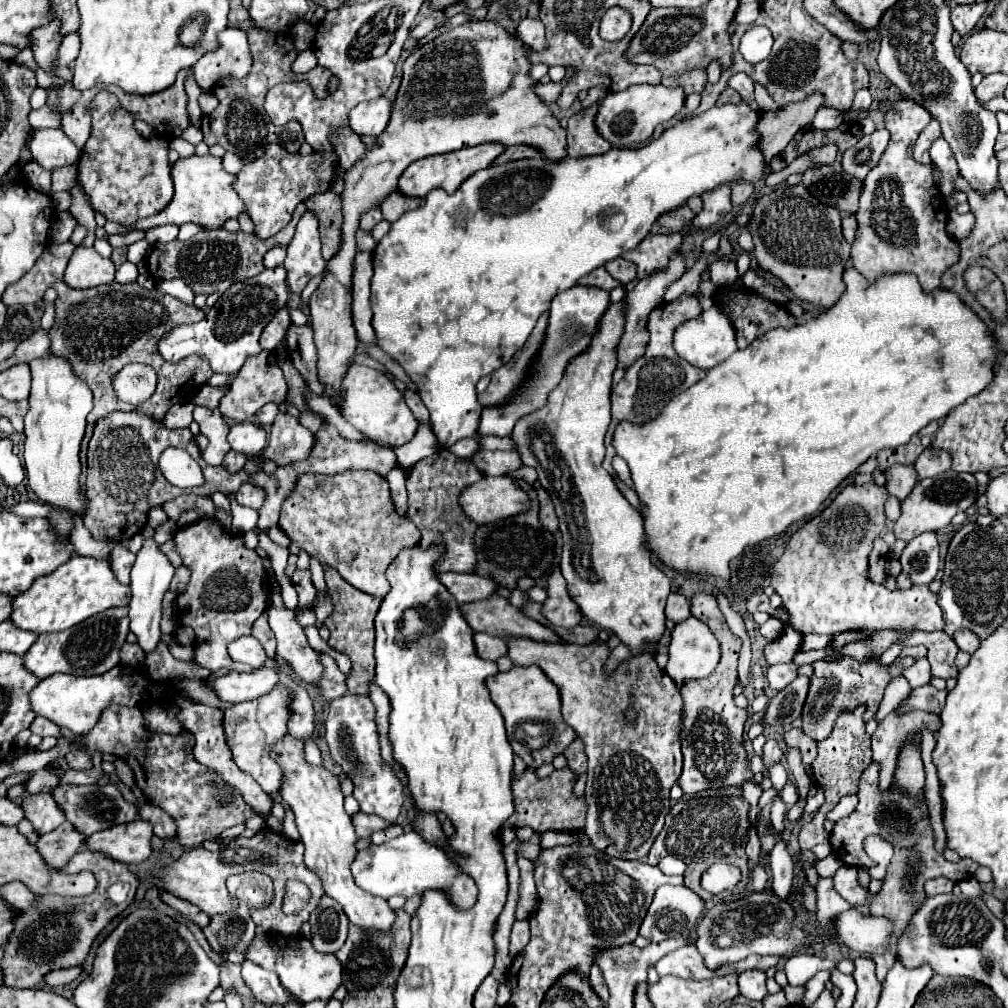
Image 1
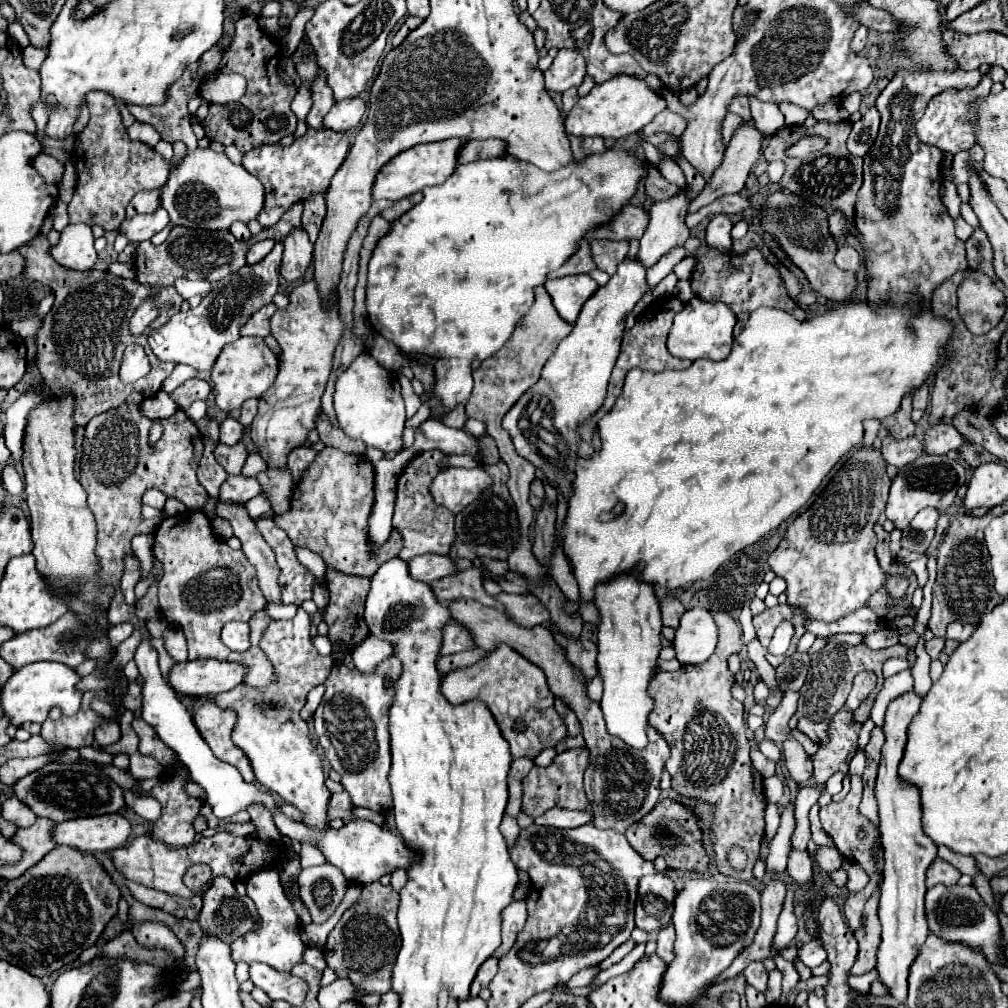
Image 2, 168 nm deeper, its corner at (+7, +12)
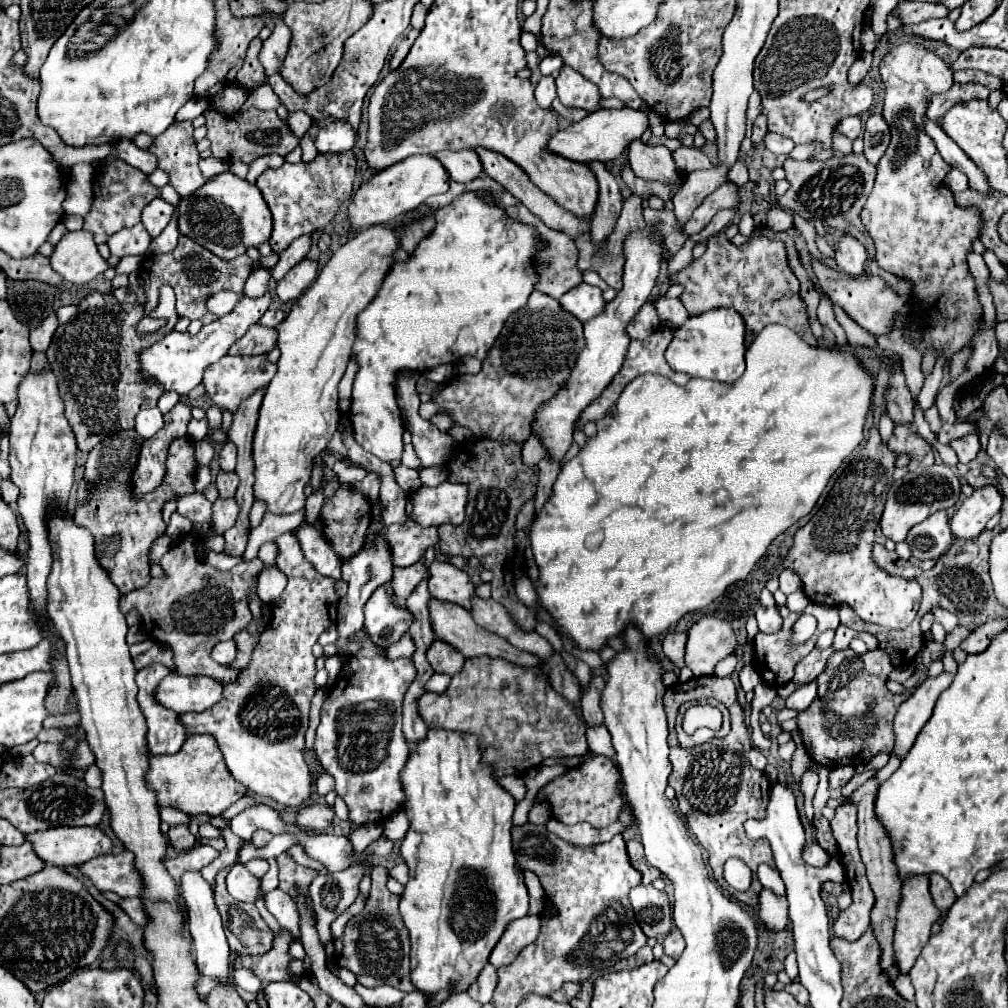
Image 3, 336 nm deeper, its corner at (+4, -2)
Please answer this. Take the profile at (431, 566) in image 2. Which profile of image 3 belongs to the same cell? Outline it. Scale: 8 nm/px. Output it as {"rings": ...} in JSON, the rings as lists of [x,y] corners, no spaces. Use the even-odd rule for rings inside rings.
{"rings":[[[418,562],[414,566],[406,566],[406,568],[394,568],[394,574],[392,574],[392,590],[394,594],[400,598],[400,602],[404,602],[410,592],[418,586],[420,580],[428,578],[428,568]]]}

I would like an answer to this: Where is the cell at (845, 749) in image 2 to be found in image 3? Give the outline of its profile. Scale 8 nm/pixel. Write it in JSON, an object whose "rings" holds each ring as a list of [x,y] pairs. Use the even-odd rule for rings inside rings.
{"rings":[[[838,766],[830,772],[830,788],[842,788],[856,774],[854,766]]]}

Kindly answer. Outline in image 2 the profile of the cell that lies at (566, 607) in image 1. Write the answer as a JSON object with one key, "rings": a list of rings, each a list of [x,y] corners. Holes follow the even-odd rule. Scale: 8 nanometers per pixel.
{"rings":[[[499,594],[497,600],[507,608],[507,614],[521,626],[533,628],[549,620],[549,610],[533,594]]]}

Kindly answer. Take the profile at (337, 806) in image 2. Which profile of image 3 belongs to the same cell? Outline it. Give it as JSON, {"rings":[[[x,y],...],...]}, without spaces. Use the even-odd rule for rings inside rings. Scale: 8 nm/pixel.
{"rings":[[[308,804],[302,806],[296,814],[296,824],[304,830],[314,830],[314,832],[324,832],[330,822],[332,822],[332,808],[326,804]]]}

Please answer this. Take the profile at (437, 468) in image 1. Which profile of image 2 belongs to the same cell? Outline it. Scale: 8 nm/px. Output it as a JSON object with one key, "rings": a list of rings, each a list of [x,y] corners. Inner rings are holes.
{"rings":[[[427,450],[417,454],[401,472],[397,480],[397,502],[395,502],[395,514],[393,514],[393,528],[397,528],[403,538],[403,550],[399,558],[409,562],[415,556],[421,554],[449,554],[451,544],[455,542],[455,514],[451,514],[447,508],[435,504],[429,488],[431,480],[443,470],[441,462],[447,454],[439,450]]]}

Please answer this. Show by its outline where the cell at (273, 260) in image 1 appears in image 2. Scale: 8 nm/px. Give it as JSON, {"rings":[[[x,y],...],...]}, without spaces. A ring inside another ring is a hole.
{"rings":[[[271,238],[253,244],[253,246],[249,248],[249,252],[247,252],[247,264],[255,264],[255,262],[263,260],[263,258],[271,252],[273,246],[275,246],[275,240],[271,240]]]}

